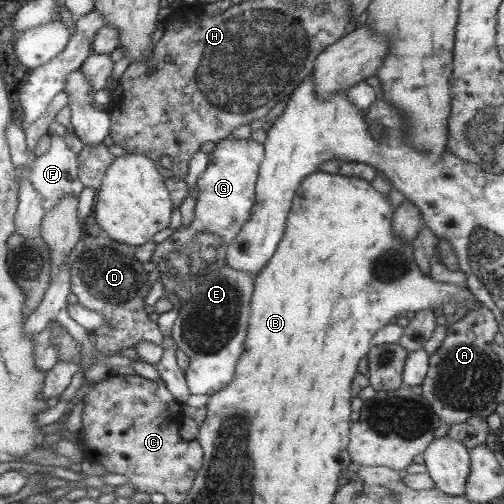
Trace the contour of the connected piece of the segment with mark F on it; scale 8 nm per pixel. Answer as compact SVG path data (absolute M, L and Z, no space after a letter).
M49 132L49 148L31 163L29 183L41 196L41 209L49 213L62 197L78 197L83 190L77 180L77 158L61 135Z

